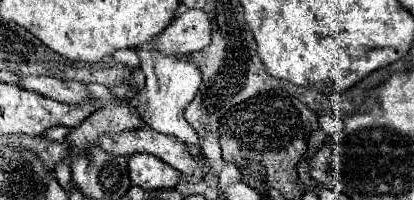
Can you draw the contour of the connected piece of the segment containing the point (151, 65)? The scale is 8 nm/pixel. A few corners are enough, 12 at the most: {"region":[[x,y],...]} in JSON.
{"region":[[141,50],[145,88],[120,100],[89,83],[103,105],[131,104],[149,128],[181,140],[201,162],[183,118],[201,84],[197,64]]}

